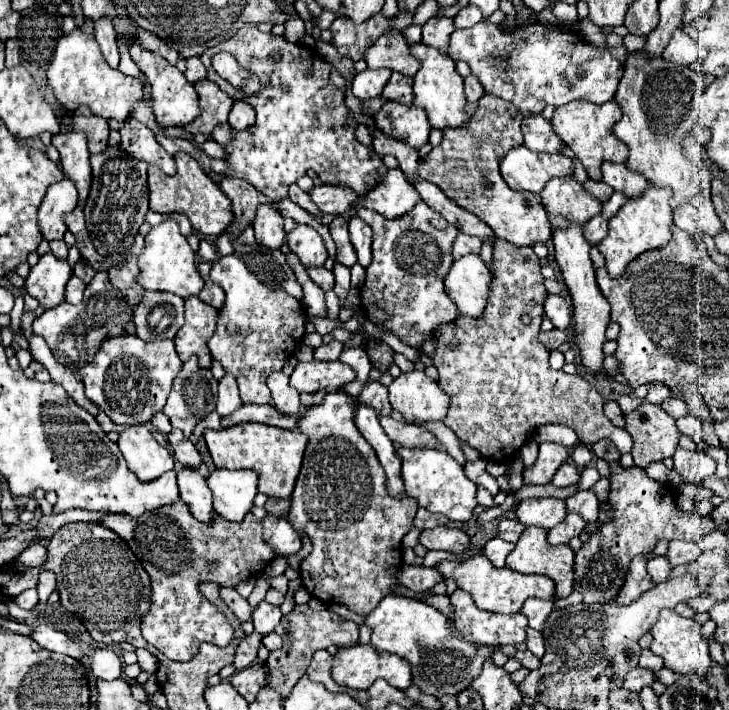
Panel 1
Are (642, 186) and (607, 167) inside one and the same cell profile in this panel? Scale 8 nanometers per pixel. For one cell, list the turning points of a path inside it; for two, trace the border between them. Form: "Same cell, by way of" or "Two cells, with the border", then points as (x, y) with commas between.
Same cell, by way of (633, 180)

